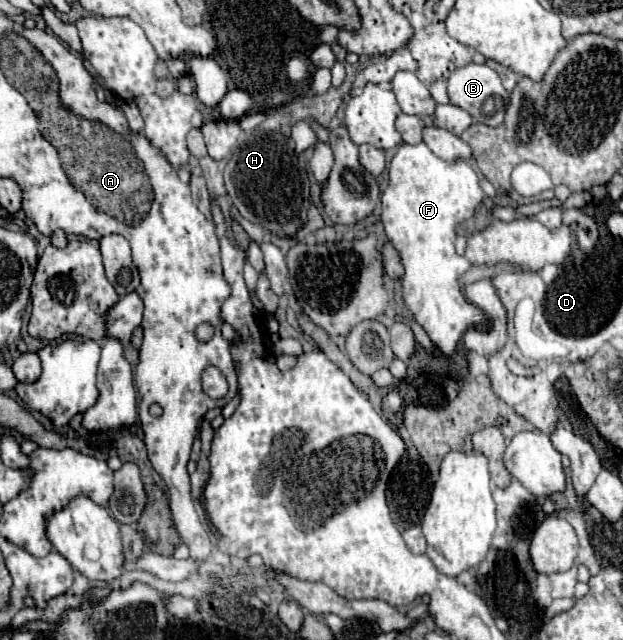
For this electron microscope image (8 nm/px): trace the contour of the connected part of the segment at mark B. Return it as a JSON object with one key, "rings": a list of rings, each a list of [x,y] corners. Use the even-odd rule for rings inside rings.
{"rings":[[[468,63],[466,67],[458,67],[450,79],[448,79],[448,95],[450,103],[456,107],[462,107],[464,111],[470,111],[474,123],[484,123],[488,127],[498,127],[504,121],[504,113],[510,101],[510,93],[504,89],[500,75],[490,69],[488,65],[476,65]]]}

